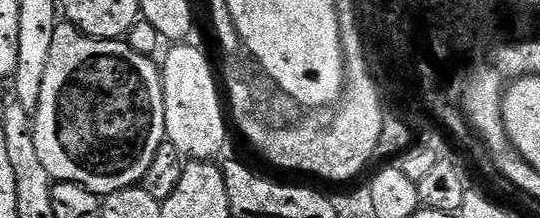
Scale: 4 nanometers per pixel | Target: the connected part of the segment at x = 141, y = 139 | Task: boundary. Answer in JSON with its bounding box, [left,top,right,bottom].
[33,21,165,197]

